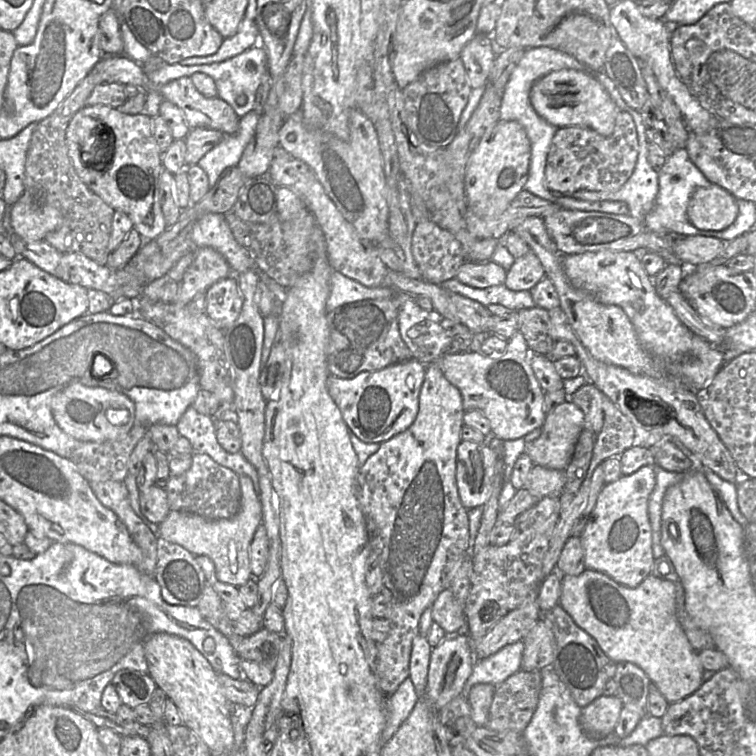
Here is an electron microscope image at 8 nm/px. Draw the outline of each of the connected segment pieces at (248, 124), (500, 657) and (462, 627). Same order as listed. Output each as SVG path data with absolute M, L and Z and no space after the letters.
M255 110L240 117L237 132L223 135L223 139L197 162L207 174L210 187L215 185L224 169L238 165L245 147L255 134L258 120L259 114Z
M519 640L508 644L496 653L479 660L475 660L472 672L466 680L462 695L467 699L470 689L478 683L500 685L511 675L521 670L524 642Z
M449 589L443 590L431 606L432 619L446 634L468 633L464 607L454 598Z

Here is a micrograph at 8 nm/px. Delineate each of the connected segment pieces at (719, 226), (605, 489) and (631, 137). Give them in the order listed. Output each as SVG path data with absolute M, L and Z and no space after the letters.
M712 183L694 191L687 215L700 230L721 231L733 224L738 211L736 198L721 186Z
M643 466L630 475L622 474L618 480L604 484L580 536L587 569L603 572L628 588L637 587L651 574L655 559L648 499L655 484L652 466Z
M620 111L613 133L603 136L588 127L557 129L547 155L545 180L550 191L572 196L578 190L616 191L631 177L639 154L636 126L632 116Z

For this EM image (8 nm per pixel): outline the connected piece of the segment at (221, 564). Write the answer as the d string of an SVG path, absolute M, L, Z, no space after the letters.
M246 475L238 476L241 487L241 506L234 517L207 519L189 512L170 510L165 520L158 525L160 537L181 545L194 556L208 556L215 565L217 579L236 587L244 585L252 577L250 544L263 518L262 504L252 479Z

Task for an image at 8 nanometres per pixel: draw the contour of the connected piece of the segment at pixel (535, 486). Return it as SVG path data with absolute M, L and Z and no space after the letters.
M533 465L525 488L538 499L559 497L565 484L565 471Z

